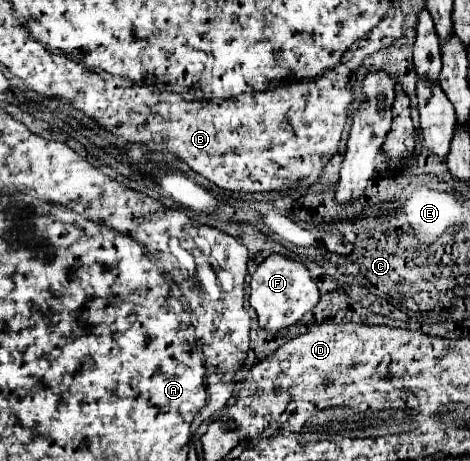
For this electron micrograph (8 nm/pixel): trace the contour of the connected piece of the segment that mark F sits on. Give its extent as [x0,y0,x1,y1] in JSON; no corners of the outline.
[249,254,319,332]

